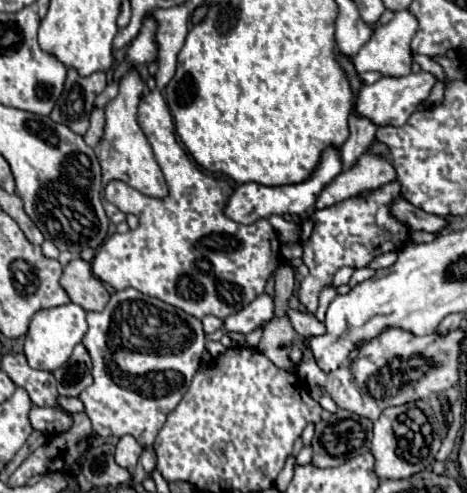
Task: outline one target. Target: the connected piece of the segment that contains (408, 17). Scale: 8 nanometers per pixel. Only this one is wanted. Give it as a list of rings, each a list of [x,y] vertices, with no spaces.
[[[399,11],[395,13],[395,17],[379,27],[373,37],[367,41],[367,45],[363,45],[363,49],[353,57],[353,65],[357,69],[357,73],[363,73],[363,71],[377,71],[385,77],[403,77],[403,75],[409,75],[411,73],[411,49],[409,49],[409,43],[411,43],[411,37],[415,35],[415,29],[417,29],[417,19],[409,13],[409,11]]]

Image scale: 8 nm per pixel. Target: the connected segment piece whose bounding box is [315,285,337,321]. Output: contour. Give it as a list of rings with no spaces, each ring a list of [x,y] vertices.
[[[332,285],[323,287],[323,291],[319,293],[319,307],[317,307],[317,313],[315,313],[319,321],[323,321],[323,319],[325,319],[325,311],[327,311],[329,303],[331,303],[335,297],[337,297],[337,291],[333,288]]]

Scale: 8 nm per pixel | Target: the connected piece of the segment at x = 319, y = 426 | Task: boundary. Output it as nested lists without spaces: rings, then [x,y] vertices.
[[[339,409],[337,413],[329,415],[329,419],[321,419],[319,423],[315,423],[315,435],[311,439],[311,447],[313,447],[311,463],[321,469],[337,467],[361,453],[367,453],[371,449],[371,425],[373,423],[369,419],[359,417],[345,409]]]

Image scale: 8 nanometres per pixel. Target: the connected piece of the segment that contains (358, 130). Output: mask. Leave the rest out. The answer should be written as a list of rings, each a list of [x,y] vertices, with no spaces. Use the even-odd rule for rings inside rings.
[[[351,113],[349,117],[349,137],[341,147],[341,159],[343,159],[343,167],[351,169],[351,165],[355,165],[355,161],[369,151],[369,147],[375,141],[375,125],[369,119],[357,117],[355,113]]]

